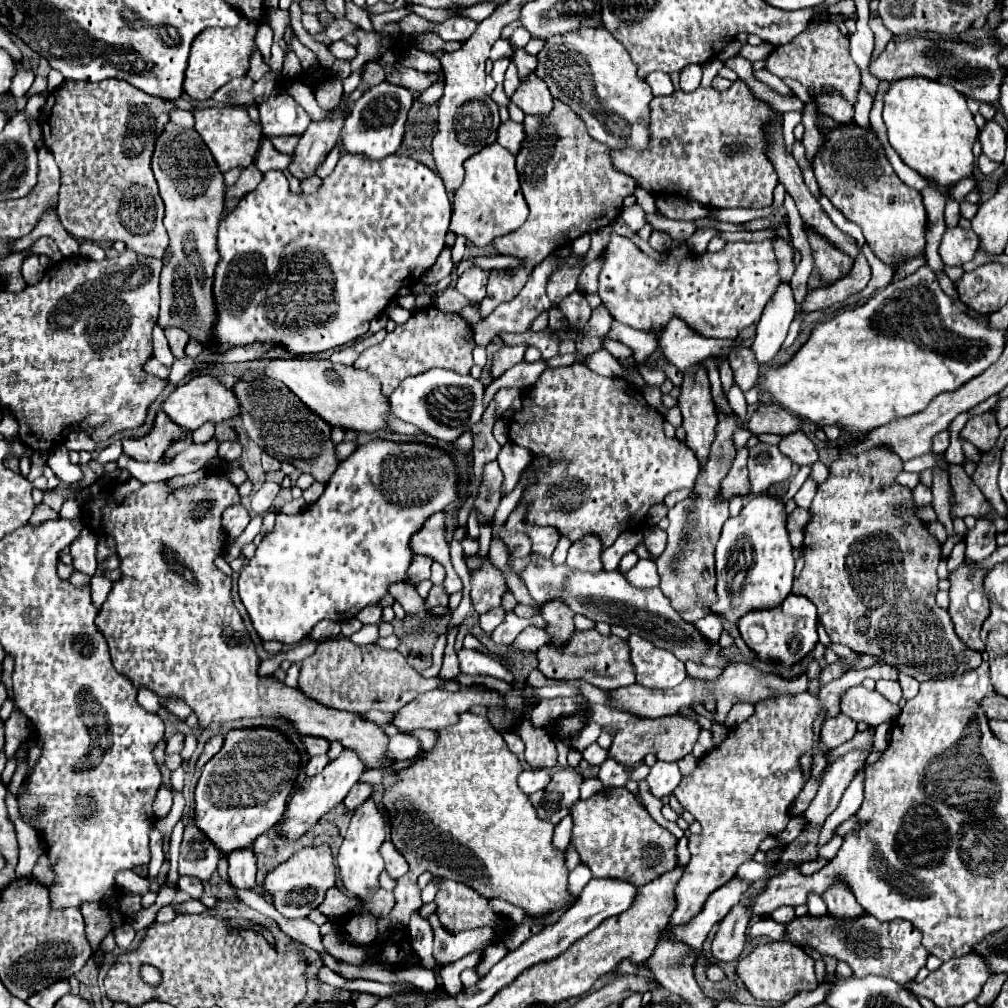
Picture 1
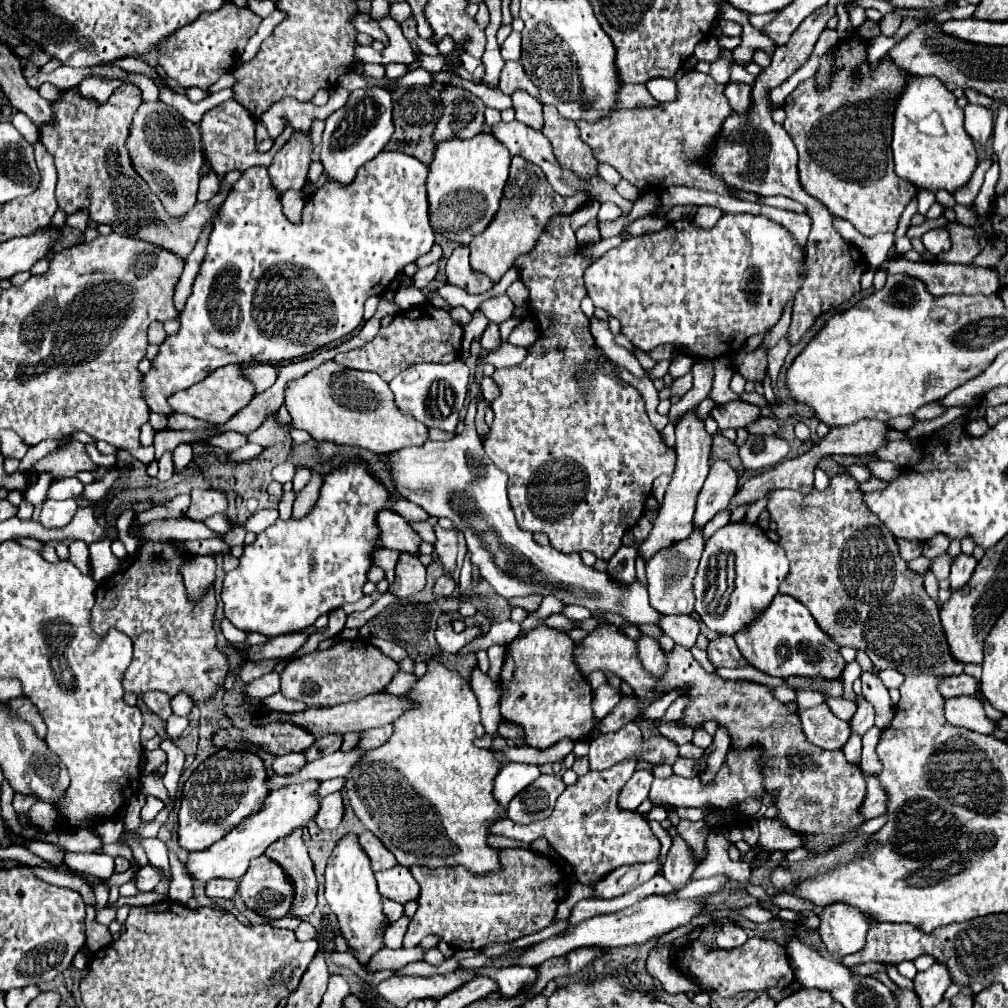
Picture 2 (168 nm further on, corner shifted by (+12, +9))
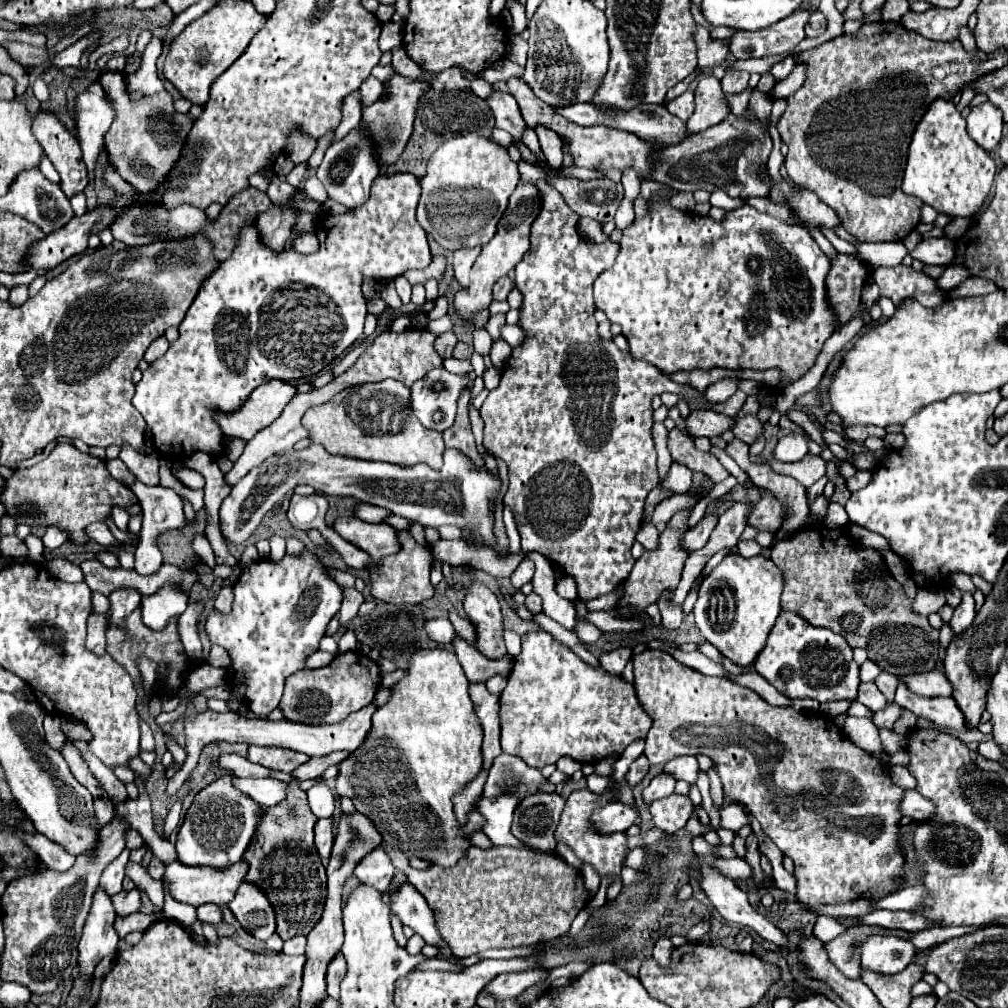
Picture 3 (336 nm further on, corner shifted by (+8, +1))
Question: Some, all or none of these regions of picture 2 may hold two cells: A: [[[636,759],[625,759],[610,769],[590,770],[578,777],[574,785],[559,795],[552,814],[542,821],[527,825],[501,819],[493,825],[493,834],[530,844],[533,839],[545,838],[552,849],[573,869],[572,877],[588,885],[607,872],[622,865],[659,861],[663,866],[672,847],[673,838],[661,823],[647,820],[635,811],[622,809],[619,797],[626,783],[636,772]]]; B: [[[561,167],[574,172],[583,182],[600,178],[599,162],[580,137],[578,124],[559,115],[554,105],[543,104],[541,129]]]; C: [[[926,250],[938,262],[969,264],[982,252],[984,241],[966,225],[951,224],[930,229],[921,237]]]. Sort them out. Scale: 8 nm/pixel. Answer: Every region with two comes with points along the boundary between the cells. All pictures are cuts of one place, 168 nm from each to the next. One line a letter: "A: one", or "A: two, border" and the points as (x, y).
A: two, border (647, 820), (646, 822), (651, 832), (659, 842), (658, 859)
B: one
C: two, border (945, 227), (949, 233), (951, 246), (948, 250), (939, 252), (935, 256)

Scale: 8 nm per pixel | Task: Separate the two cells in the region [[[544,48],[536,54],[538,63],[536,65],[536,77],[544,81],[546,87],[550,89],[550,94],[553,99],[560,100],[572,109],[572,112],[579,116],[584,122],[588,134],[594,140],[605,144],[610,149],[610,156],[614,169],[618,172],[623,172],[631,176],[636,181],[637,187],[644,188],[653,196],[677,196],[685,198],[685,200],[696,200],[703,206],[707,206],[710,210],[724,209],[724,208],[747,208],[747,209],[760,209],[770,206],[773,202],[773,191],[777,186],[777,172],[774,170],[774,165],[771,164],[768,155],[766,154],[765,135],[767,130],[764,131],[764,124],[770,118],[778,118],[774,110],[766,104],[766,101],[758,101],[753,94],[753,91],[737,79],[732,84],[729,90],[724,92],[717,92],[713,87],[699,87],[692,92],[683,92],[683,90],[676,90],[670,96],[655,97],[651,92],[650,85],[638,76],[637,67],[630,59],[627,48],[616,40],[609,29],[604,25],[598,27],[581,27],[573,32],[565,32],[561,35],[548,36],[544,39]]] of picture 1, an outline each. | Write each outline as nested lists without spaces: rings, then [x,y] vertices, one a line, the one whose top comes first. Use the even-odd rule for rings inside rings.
[[[604,25],[598,27],[581,27],[573,32],[565,32],[561,35],[553,35],[548,36],[548,38],[544,39],[544,48],[536,54],[536,59],[538,63],[536,65],[535,74],[536,77],[540,78],[540,80],[544,81],[546,87],[550,89],[550,94],[553,99],[560,100],[565,103],[572,109],[572,112],[579,116],[579,118],[584,122],[588,134],[594,140],[605,144],[608,148],[618,150],[629,147],[634,147],[637,151],[645,151],[647,145],[649,144],[649,122],[650,122],[650,101],[655,98],[651,92],[650,85],[638,76],[637,67],[635,67],[634,62],[630,59],[630,55],[628,54],[627,48],[620,43],[620,41],[616,40],[612,33],[610,33],[609,29],[606,29]]]
[[[737,79],[732,84],[729,90],[724,92],[717,92],[713,87],[699,87],[692,92],[683,92],[683,90],[676,90],[670,96],[655,97],[650,101],[650,122],[649,122],[649,144],[645,151],[637,151],[634,147],[624,149],[610,149],[610,156],[614,169],[618,172],[623,172],[631,176],[636,181],[637,187],[644,188],[644,190],[650,192],[653,196],[677,196],[679,198],[685,198],[685,200],[696,200],[703,206],[707,206],[710,210],[724,209],[724,208],[747,208],[747,209],[760,209],[770,206],[773,202],[773,191],[777,186],[777,172],[774,170],[774,165],[771,164],[768,155],[766,154],[766,142],[765,135],[767,130],[764,131],[764,124],[770,120],[770,118],[778,118],[774,110],[766,104],[766,101],[758,101],[753,94],[753,91],[742,82]]]

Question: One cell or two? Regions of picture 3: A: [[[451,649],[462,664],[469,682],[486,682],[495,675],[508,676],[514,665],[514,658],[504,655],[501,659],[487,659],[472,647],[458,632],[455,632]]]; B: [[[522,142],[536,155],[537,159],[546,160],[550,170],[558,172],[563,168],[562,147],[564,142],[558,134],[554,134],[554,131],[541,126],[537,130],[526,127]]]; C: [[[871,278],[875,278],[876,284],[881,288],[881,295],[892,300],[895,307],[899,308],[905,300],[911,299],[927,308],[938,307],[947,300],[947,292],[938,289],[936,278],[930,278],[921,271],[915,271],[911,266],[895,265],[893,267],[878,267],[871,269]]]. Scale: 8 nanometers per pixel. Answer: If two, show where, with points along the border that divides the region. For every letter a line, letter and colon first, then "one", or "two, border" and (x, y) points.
A: one
B: two, border (535, 130), (539, 145), (545, 159)
C: one

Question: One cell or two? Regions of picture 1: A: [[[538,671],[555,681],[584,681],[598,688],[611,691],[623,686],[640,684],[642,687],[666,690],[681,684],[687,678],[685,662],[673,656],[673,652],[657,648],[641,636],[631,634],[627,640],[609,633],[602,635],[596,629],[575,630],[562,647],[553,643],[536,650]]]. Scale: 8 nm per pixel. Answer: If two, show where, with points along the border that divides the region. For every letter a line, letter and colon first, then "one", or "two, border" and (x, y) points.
A: two, border (627, 640), (630, 664), (634, 668), (634, 679), (636, 681)

